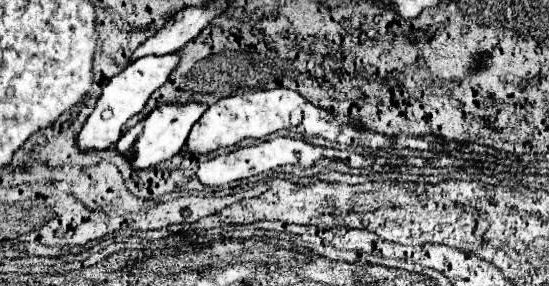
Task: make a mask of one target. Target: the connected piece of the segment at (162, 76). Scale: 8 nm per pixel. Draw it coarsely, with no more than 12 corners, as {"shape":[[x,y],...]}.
{"shape":[[143,56],[103,86],[75,138],[111,148],[179,62]]}

